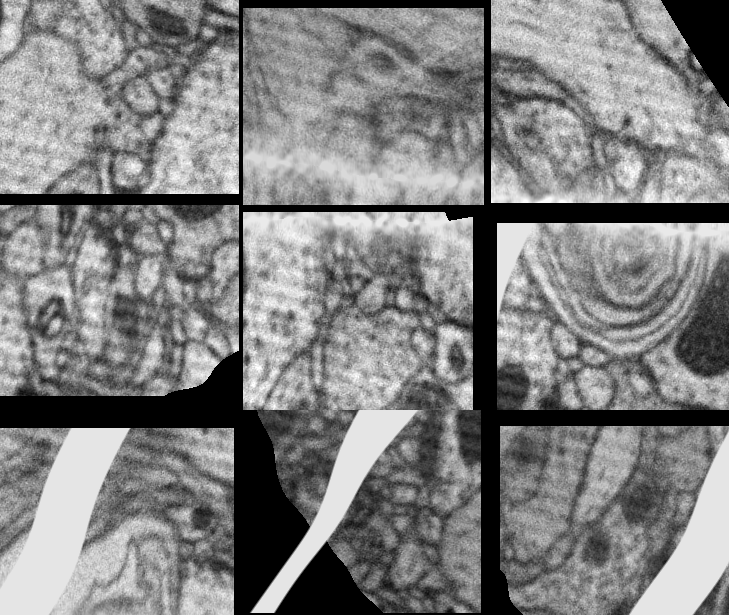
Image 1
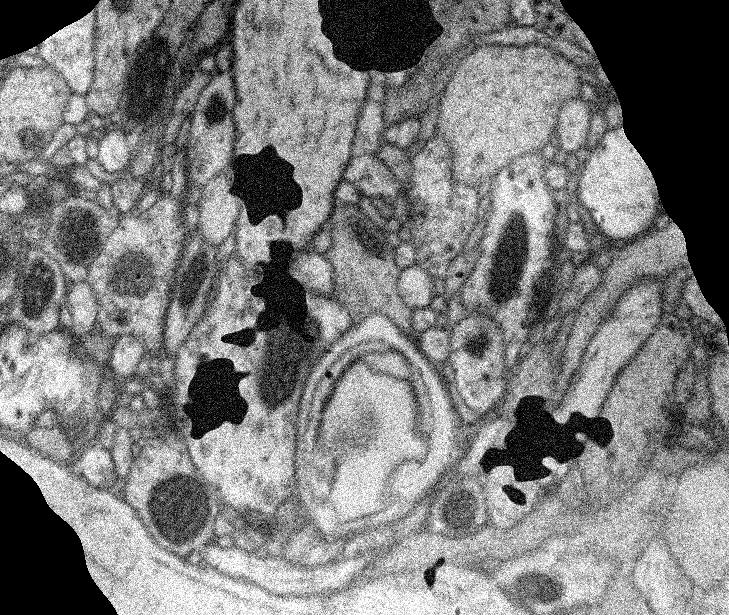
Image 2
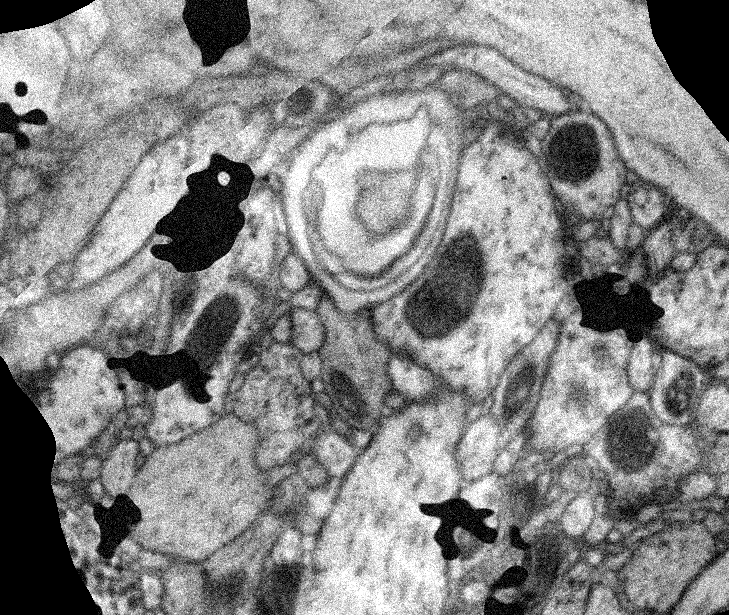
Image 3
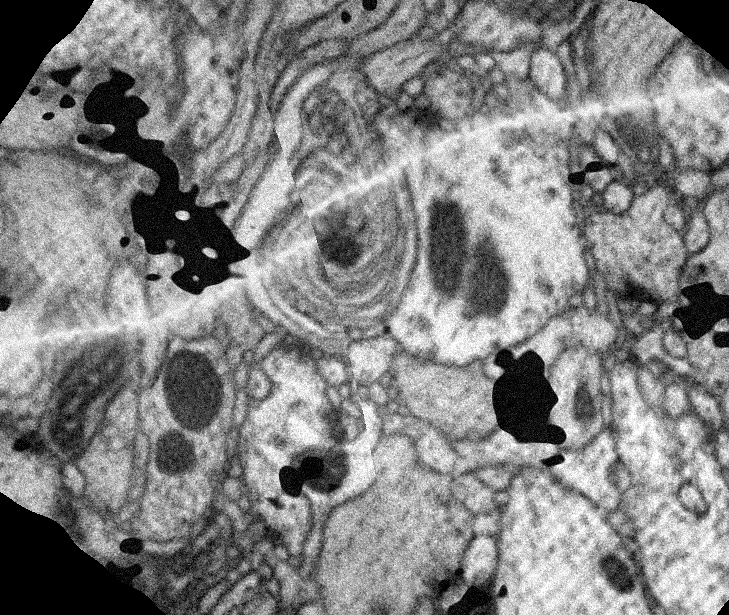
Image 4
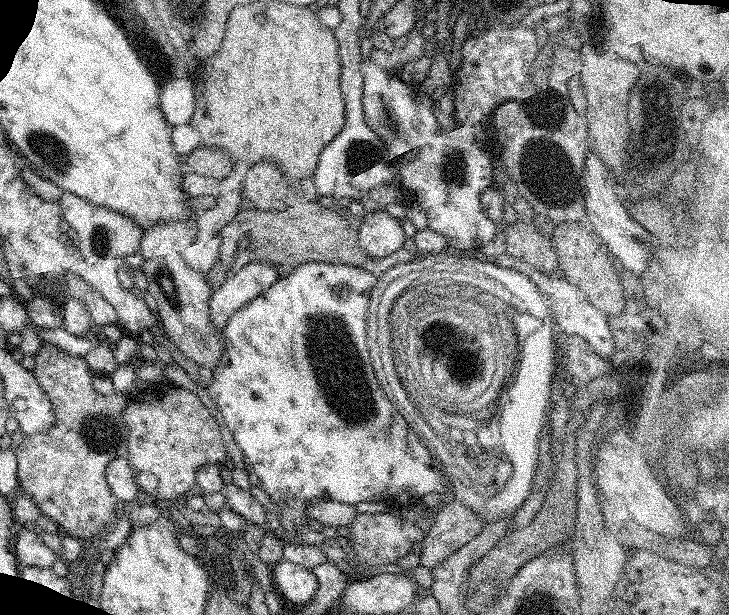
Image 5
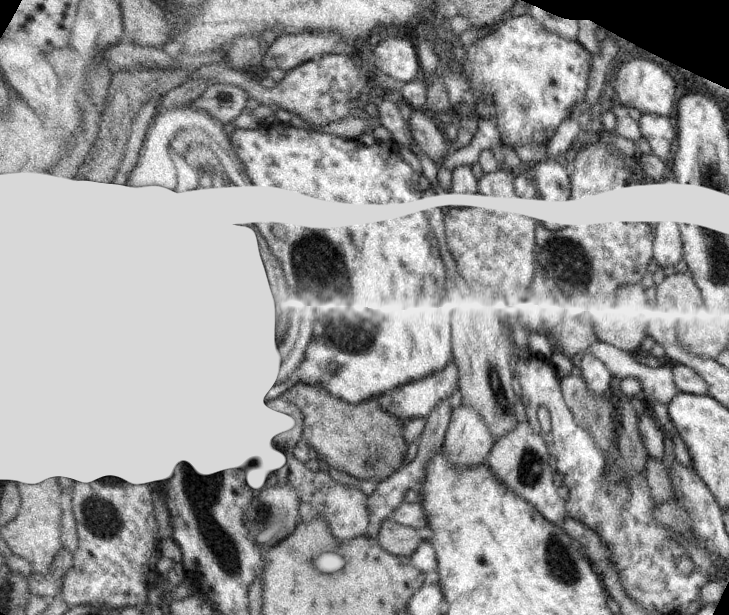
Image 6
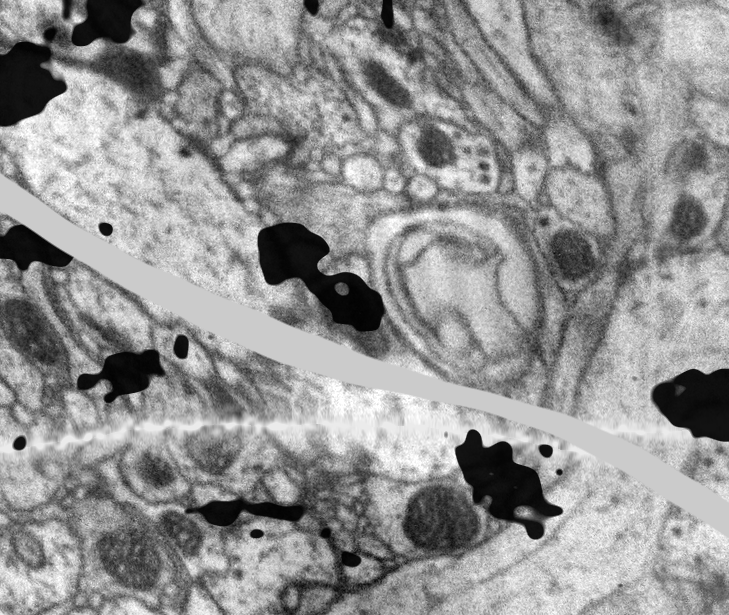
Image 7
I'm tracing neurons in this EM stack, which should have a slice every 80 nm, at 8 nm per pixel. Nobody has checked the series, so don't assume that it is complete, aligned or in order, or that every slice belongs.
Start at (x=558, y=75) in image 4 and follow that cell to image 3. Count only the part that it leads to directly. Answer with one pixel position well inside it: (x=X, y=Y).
(x=648, y=206)

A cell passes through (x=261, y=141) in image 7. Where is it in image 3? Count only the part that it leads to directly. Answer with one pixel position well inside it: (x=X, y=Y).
(x=332, y=449)

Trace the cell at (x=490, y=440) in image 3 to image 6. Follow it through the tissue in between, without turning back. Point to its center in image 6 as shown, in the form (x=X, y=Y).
(x=467, y=443)

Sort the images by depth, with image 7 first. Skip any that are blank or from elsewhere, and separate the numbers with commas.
7, 2, 3, 1, 6, 5, 4

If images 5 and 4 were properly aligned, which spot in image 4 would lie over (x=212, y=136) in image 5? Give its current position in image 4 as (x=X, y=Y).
(x=453, y=517)

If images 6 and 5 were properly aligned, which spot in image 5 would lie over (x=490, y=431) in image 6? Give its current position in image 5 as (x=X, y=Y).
(x=176, y=264)

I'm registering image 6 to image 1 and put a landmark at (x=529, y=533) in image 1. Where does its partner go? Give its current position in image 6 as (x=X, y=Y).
(x=33, y=539)

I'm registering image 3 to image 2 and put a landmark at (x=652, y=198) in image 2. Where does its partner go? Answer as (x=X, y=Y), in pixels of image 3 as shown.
(x=55, y=378)

